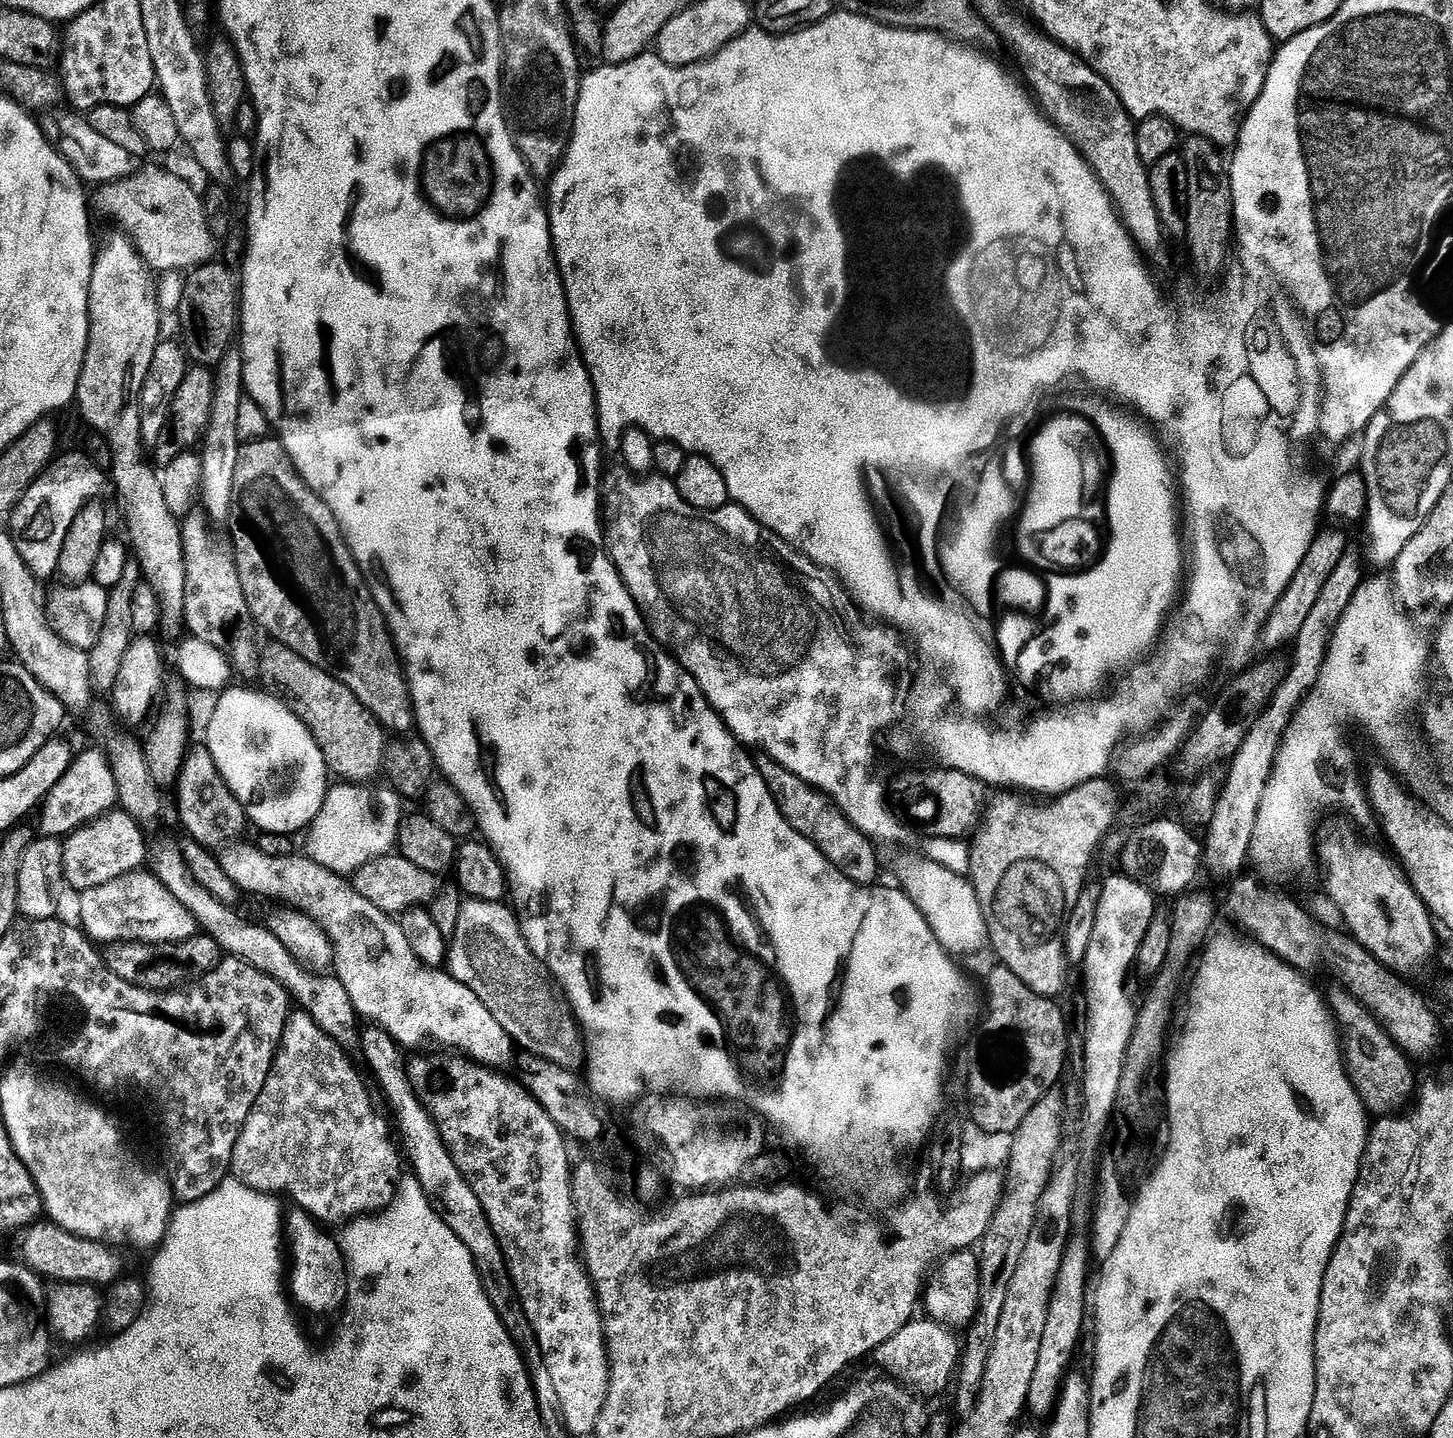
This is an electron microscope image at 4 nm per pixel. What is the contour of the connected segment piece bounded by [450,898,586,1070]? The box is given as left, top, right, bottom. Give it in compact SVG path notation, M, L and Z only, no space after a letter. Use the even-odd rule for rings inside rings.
M465 899L460 906L457 929L450 940L464 942L470 952L476 952L480 948L478 998L482 998L486 1010L490 1010L490 1014L498 1018L513 1045L517 1049L524 1048L520 1050L527 1055L540 1056L541 1059L549 1060L563 1068L579 1069L579 1064L586 1060L586 1052L584 1056L584 1044L580 1041L582 1032L578 1022L569 1005L558 995L557 985L541 960L532 952L530 946L524 948L528 943L524 931L516 932L520 921L512 924L512 919L517 917L517 913L506 905L504 902L495 904L485 900ZM504 932L523 937L508 944L508 940L504 940ZM496 940L500 940L500 944L508 944L512 952L496 952ZM516 944L520 944L520 952L524 952L524 956L516 952ZM508 960L520 960L520 964L508 964Z

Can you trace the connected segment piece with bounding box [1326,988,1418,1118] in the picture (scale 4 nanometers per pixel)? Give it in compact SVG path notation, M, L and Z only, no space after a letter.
M1338 988L1327 993L1326 1002L1342 1035L1341 1047L1348 1077L1352 1079L1365 1108L1376 1118L1399 1113L1400 1104L1407 1100L1409 1103L1418 1088L1409 1053L1399 1047L1388 1029L1372 1015L1372 1011L1347 989Z

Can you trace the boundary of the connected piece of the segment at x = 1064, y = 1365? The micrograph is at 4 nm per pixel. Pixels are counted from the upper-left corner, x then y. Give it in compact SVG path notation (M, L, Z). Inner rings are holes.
M1066 1268L1062 1284L1056 1284L1048 1308L1046 1331L1042 1334L1042 1347L1038 1354L1038 1367L1030 1384L1028 1395L1029 1413L1036 1416L1051 1415L1055 1409L1063 1379L1067 1375L1074 1352L1082 1336L1086 1314L1088 1288L1082 1285L1082 1268Z

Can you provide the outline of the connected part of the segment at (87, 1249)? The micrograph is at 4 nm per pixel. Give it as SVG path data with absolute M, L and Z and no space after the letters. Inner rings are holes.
M35 1222L24 1232L23 1263L37 1276L65 1284L94 1284L111 1286L121 1279L120 1260L109 1245L99 1240L84 1240L51 1222ZM105 1284L105 1285L104 1285Z

